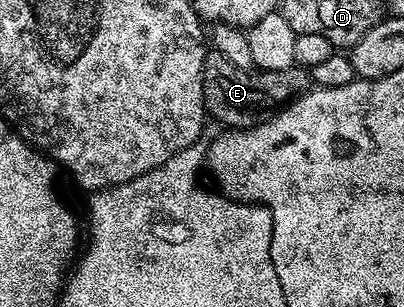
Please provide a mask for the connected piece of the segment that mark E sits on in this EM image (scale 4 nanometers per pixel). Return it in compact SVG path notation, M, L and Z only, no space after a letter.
M205 51L202 90L204 91L204 111L225 129L239 130L253 128L269 120L285 104L290 104L313 87L307 68L290 67L286 70L257 70L255 67L243 69L228 61L220 52Z

